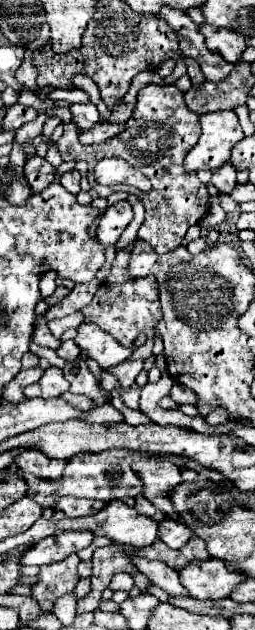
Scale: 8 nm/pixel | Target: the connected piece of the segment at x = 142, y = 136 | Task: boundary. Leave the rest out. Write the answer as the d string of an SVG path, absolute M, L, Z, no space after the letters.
M146 85L138 91L138 103L134 107L132 117L124 123L124 129L112 137L112 141L104 141L100 145L82 145L78 141L78 127L74 123L64 125L64 135L58 139L58 151L64 161L86 161L88 163L88 181L94 187L94 165L104 157L120 157L128 161L132 167L142 171L150 181L152 189L142 192L135 187L123 184L115 186L100 185L100 197L107 198L114 192L136 194L145 208L145 217L138 239L152 245L158 255L164 255L176 249L188 227L200 223L202 217L210 209L210 195L206 185L198 181L196 173L188 173L182 167L186 153L196 145L200 137L198 115L192 113L184 103L184 93L174 85Z

